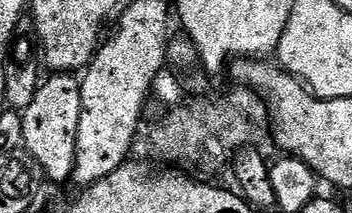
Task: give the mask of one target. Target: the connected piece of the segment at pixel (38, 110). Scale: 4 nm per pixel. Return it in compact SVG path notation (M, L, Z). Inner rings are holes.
M58 72L40 82L33 101L23 111L21 137L24 148L39 159L50 182L66 181L73 176L77 155L77 136L84 113L82 82L72 72ZM76 78L76 79L75 79Z

